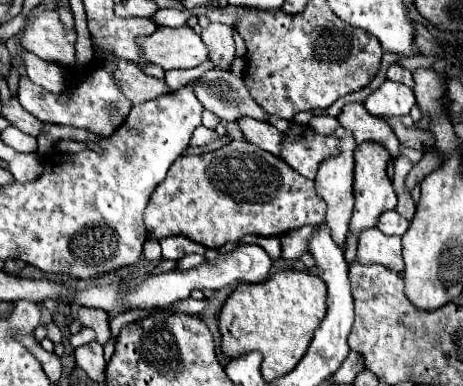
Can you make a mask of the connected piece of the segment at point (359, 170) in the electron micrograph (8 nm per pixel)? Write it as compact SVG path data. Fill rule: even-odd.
M361 143L355 149L355 179L353 179L353 195L355 195L355 207L353 207L353 215L349 221L349 241L347 241L347 249L345 249L345 259L347 263L355 261L355 251L357 251L357 237L363 229L367 227L375 227L377 219L381 213L395 209L397 205L397 195L395 189L387 177L387 163L389 163L391 155L385 147L379 147L377 143Z

